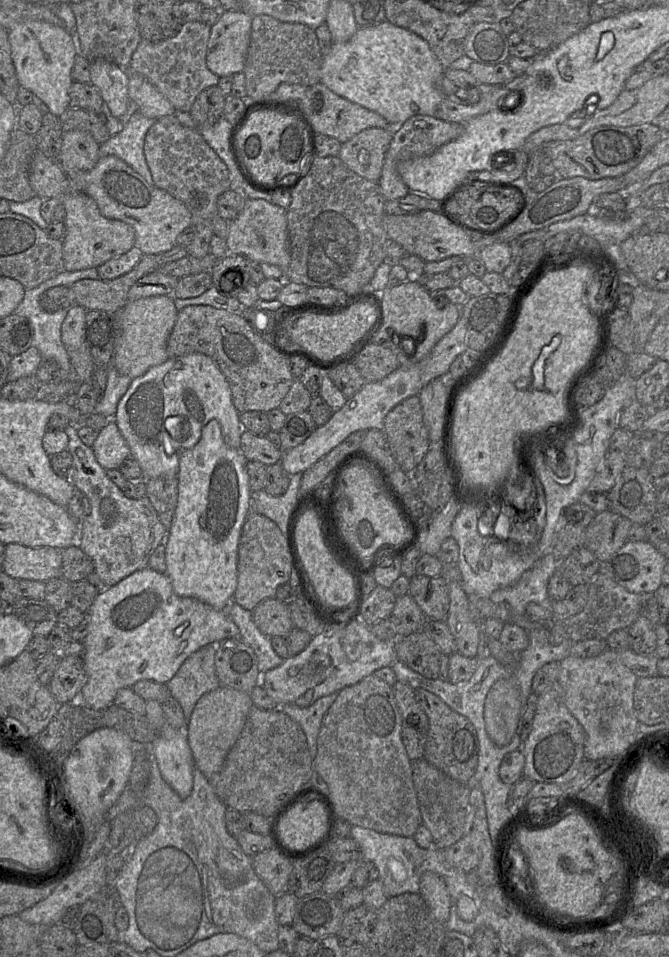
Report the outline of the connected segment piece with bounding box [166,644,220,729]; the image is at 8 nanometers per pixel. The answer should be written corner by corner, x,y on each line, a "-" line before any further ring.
209,644
191,654
176,674
166,683
171,697
180,704
188,729
193,709
206,693
217,689
220,682
215,671
216,644

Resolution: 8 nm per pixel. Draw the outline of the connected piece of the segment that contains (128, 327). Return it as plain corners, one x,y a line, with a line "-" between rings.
160,295
128,301
115,314
115,344
111,365
120,374
134,379
169,358
167,341
178,314
174,299
173,295

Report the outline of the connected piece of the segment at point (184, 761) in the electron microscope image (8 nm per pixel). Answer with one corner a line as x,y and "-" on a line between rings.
155,700
146,702
146,717
158,730
158,737
151,744
151,748
161,775
185,799
193,789
195,768
187,730
173,728
166,720
161,704

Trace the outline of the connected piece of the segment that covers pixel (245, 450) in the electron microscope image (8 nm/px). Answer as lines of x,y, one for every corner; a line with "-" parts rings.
248,430
241,434
239,451
245,461
259,461
266,466
280,462
283,455
283,451
266,436
258,436

